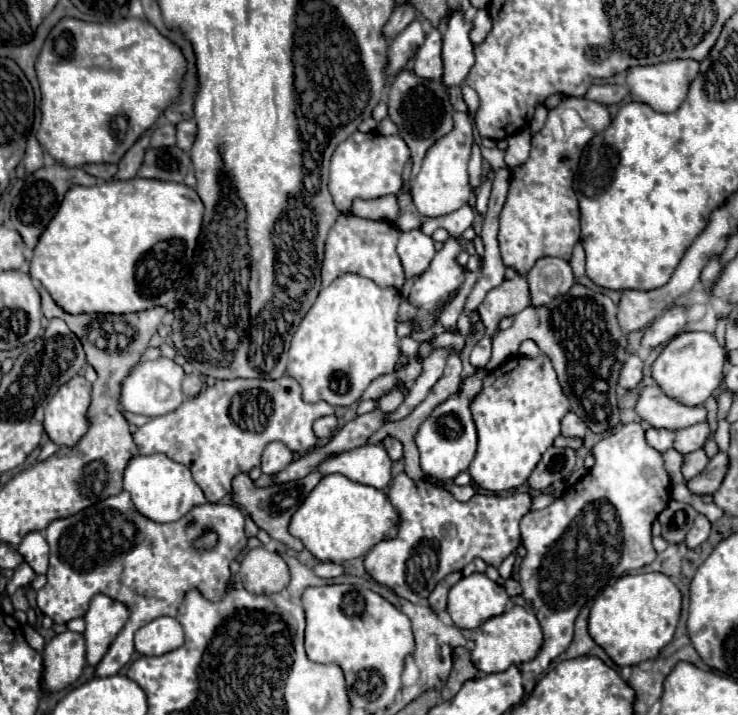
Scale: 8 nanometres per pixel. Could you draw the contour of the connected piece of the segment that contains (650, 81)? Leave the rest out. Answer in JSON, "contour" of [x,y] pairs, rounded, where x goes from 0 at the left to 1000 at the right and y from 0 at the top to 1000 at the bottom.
{"contour":[[[909,84],[885,92],[860,92],[850,98],[850,120],[858,134],[879,145],[890,157],[915,157],[931,134],[936,112],[944,106],[947,90],[942,84]]]}

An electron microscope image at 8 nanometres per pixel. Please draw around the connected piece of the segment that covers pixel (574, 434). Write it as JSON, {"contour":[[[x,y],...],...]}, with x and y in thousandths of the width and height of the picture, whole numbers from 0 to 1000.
{"contour":[[[771,576],[760,587],[760,610],[766,610],[766,613],[790,613],[793,604],[795,604],[795,596],[782,579]]]}

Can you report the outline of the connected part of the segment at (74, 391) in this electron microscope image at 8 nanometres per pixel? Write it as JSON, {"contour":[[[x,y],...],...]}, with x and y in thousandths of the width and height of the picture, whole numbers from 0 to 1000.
{"contour":[[[99,526],[69,557],[69,562],[61,571],[61,604],[75,621],[99,624],[118,604],[115,579],[118,579],[118,571],[121,571],[121,554],[123,554],[123,537],[112,526]]]}

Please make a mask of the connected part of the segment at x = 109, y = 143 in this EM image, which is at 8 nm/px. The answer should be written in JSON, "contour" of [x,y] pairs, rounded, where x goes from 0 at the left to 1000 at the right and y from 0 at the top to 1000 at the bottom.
{"contour":[[[85,25],[66,45],[47,90],[56,117],[56,179],[53,201],[88,232],[126,227],[159,229],[167,215],[215,168],[229,145],[243,140],[253,84],[243,64],[224,53],[196,25],[169,25],[161,31],[112,31]]]}

